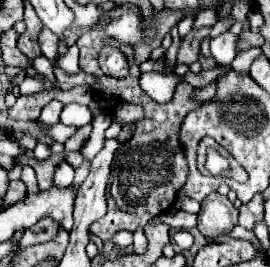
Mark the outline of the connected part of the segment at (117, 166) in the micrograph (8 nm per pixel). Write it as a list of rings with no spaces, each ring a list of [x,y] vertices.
[[[88,32],[82,36],[82,40],[76,42],[80,48],[80,68],[84,72],[96,74],[100,78],[100,88],[98,96],[106,100],[106,110],[114,110],[122,106],[124,102],[134,102],[140,104],[146,112],[146,118],[136,124],[134,136],[124,142],[118,152],[114,154],[112,162],[112,172],[106,188],[106,202],[108,202],[108,212],[100,220],[96,220],[90,226],[90,232],[94,232],[100,240],[110,240],[118,230],[128,230],[134,232],[136,228],[146,226],[146,222],[152,216],[164,214],[176,200],[178,190],[186,184],[188,180],[188,162],[184,156],[184,146],[180,144],[180,126],[190,110],[196,110],[202,106],[202,102],[192,98],[194,88],[188,82],[180,82],[176,86],[174,98],[168,104],[156,104],[140,86],[138,86],[138,76],[140,70],[134,66],[134,74],[128,74],[128,78],[112,78],[112,76],[102,76],[100,64],[98,64],[98,54],[100,48],[106,44],[114,44],[114,40],[106,40],[102,32]]]

